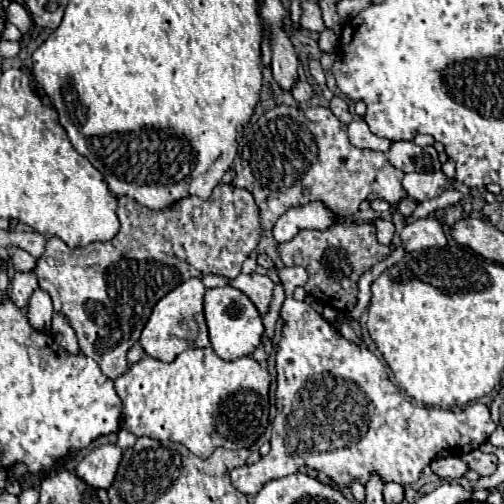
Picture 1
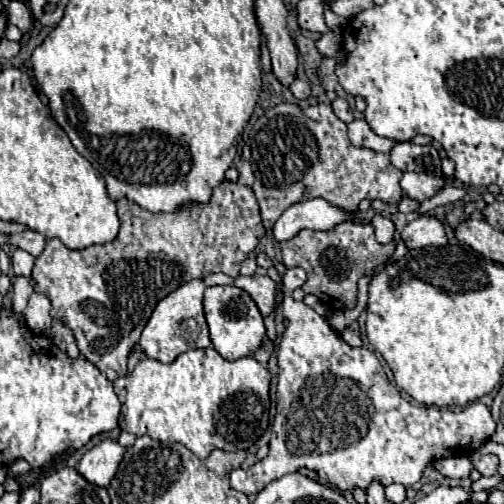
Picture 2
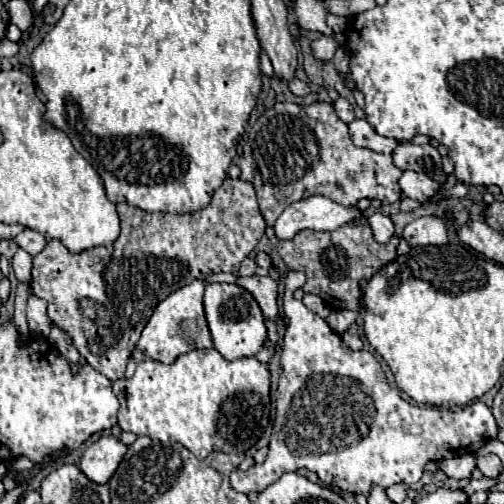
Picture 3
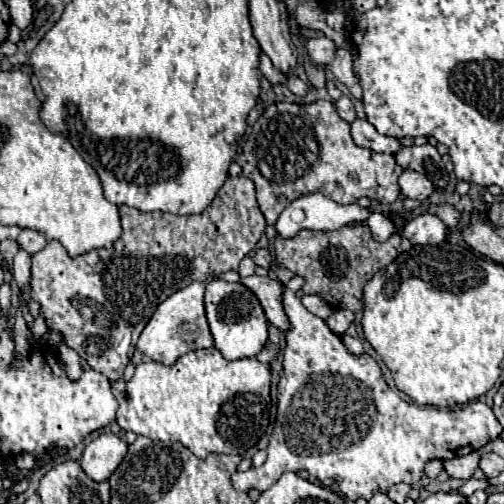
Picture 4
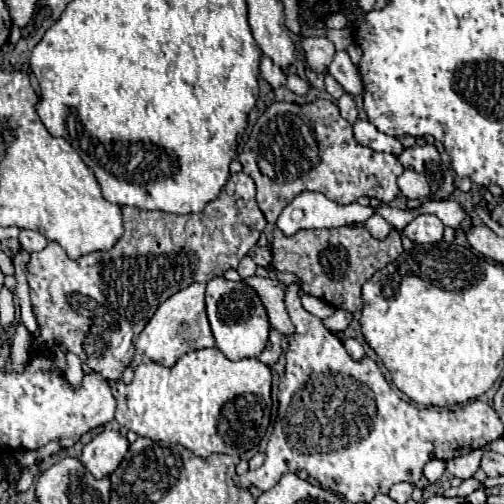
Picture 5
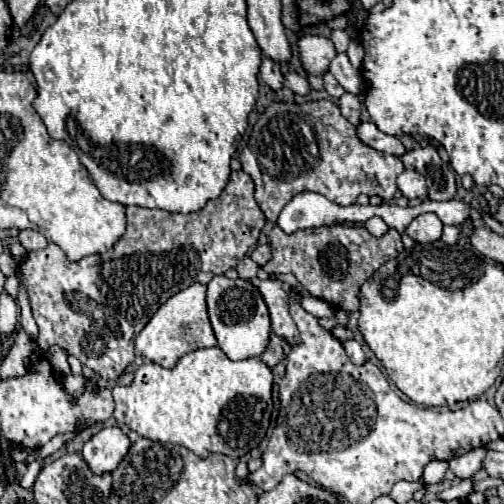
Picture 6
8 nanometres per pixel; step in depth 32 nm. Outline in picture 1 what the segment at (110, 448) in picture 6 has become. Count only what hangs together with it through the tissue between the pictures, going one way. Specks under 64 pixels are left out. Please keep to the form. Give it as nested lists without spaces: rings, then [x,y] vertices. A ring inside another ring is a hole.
[[[106,444],[106,446],[100,446],[100,448],[92,450],[74,468],[74,472],[88,486],[108,490],[110,484],[112,484],[112,480],[114,480],[114,476],[116,476],[116,468],[118,468],[120,460],[122,460],[122,450],[118,446]]]

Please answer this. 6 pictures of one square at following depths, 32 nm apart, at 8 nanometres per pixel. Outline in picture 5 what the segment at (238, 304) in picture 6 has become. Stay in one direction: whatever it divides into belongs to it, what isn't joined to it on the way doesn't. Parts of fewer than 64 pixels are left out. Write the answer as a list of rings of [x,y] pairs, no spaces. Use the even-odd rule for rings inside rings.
[[[212,278],[206,284],[206,312],[212,326],[212,334],[216,338],[216,348],[228,360],[256,358],[264,350],[268,342],[270,322],[258,294],[242,280],[228,282],[224,278]]]

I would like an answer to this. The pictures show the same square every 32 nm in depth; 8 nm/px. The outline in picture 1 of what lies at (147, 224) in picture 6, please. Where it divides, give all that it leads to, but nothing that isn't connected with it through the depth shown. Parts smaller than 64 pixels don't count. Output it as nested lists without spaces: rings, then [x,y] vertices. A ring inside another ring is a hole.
[[[216,186],[208,200],[186,196],[166,210],[150,210],[130,196],[120,196],[118,218],[120,232],[108,242],[70,248],[58,236],[48,238],[46,252],[38,258],[34,268],[40,288],[52,296],[54,312],[62,312],[70,318],[78,334],[82,354],[94,358],[108,378],[118,378],[128,370],[126,352],[138,342],[140,332],[160,298],[188,278],[202,278],[206,274],[236,278],[242,270],[242,262],[260,240],[258,206],[252,194],[232,186]]]

